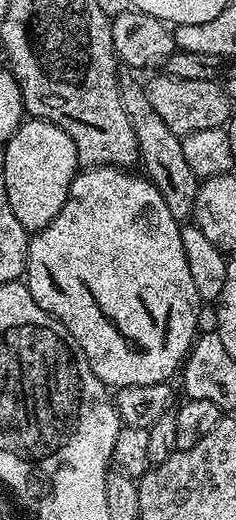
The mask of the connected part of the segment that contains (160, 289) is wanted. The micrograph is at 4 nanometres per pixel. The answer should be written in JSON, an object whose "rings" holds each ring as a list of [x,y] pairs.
{"rings":[[[90,168],[78,171],[71,182],[71,190],[67,202],[63,202],[63,210],[43,229],[36,233],[29,242],[29,259],[25,261],[25,276],[35,302],[43,311],[54,316],[69,331],[71,338],[83,350],[91,370],[101,379],[102,384],[114,389],[123,386],[147,386],[163,384],[170,378],[173,371],[190,353],[194,345],[197,330],[197,291],[195,282],[191,282],[191,270],[187,267],[187,256],[183,254],[181,238],[182,225],[167,210],[167,202],[159,194],[159,190],[144,175],[132,176],[132,171],[123,168]]]}

